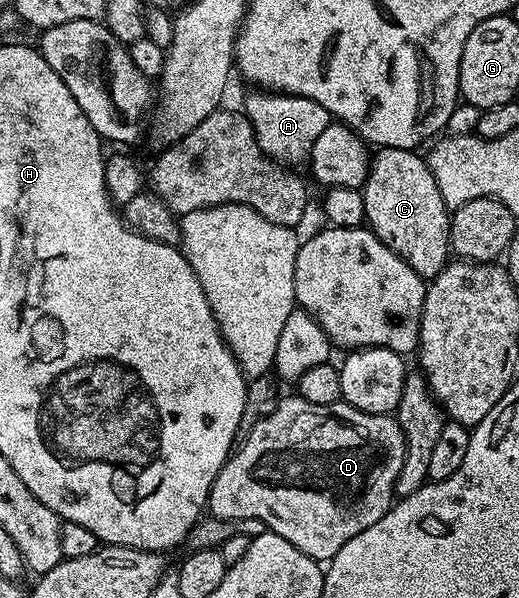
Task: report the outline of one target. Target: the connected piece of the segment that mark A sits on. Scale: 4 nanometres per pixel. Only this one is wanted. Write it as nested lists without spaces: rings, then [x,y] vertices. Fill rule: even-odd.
[[[252,89],[244,99],[242,114],[252,123],[260,148],[281,165],[307,164],[314,141],[330,122],[328,111],[318,101],[297,95],[282,95],[267,89]]]

